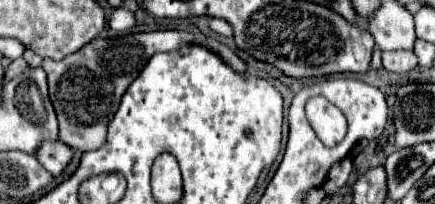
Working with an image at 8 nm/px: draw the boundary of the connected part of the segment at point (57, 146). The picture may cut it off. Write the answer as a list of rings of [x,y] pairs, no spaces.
[[[60,141],[44,143],[44,147],[36,153],[36,159],[46,167],[46,171],[50,171],[52,175],[60,175],[72,161],[72,147]]]

